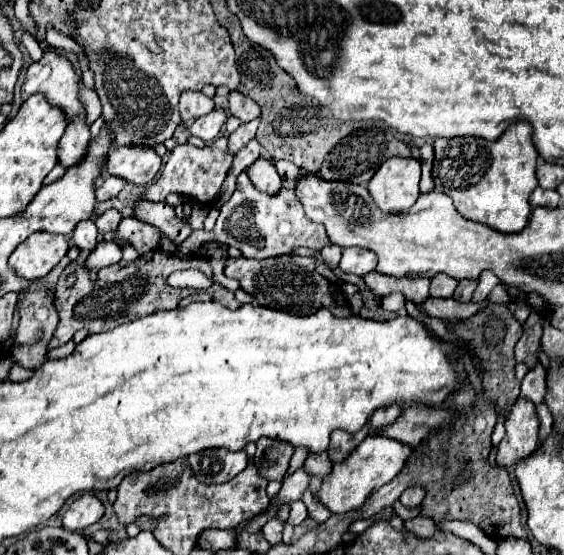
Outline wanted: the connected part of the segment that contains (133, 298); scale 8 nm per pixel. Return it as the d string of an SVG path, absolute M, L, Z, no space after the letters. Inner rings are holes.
M153 250L149 254L139 256L135 262L119 262L115 266L107 266L101 268L97 272L99 280L97 284L89 282L89 270L85 268L85 264L77 264L77 262L69 262L69 266L65 268L65 272L59 276L59 284L57 284L57 312L59 312L59 326L49 342L49 350L55 346L63 346L65 342L69 342L73 338L73 334L81 328L87 328L91 334L95 332L105 332L111 330L123 322L131 322L135 318L153 314L155 310L173 310L177 308L179 300L193 294L191 290L175 290L167 284L167 276L175 270L183 270L183 268L197 268L201 270L207 278L211 278L211 266L207 262L207 258L197 258L197 256L189 256L187 260L179 260L177 254L173 252L165 252L165 250ZM69 274L77 274L77 286L73 286L71 290L65 288L67 276Z

